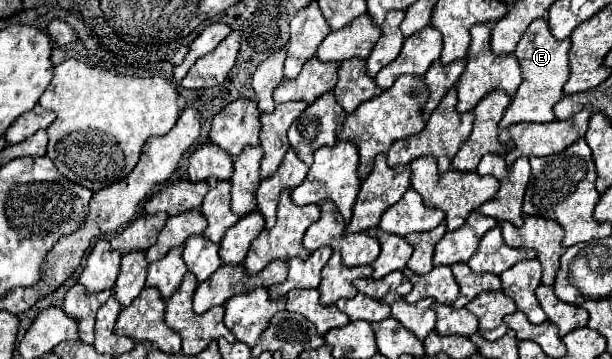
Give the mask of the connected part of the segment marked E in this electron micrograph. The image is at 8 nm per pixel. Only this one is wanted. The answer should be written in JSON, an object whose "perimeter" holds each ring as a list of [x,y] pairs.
{"perimeter":[[[535,19],[527,31],[523,33],[521,41],[517,43],[515,49],[515,57],[519,59],[521,71],[523,71],[523,83],[519,85],[515,97],[511,99],[511,105],[507,107],[499,129],[511,127],[515,123],[547,123],[553,121],[553,105],[563,97],[563,85],[569,79],[569,45],[571,41],[559,41],[551,35],[549,27],[547,27],[547,19]]]}

